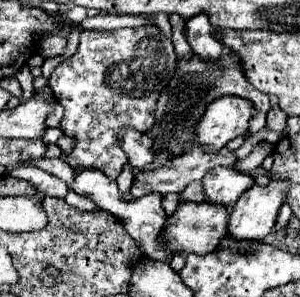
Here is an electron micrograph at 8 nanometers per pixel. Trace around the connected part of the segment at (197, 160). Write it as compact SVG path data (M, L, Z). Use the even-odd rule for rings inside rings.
M223 147L219 153L199 153L199 149L187 149L157 169L137 173L131 193L137 199L153 191L163 195L181 193L191 181L201 181L209 169L233 167L235 161L237 157L227 147Z

